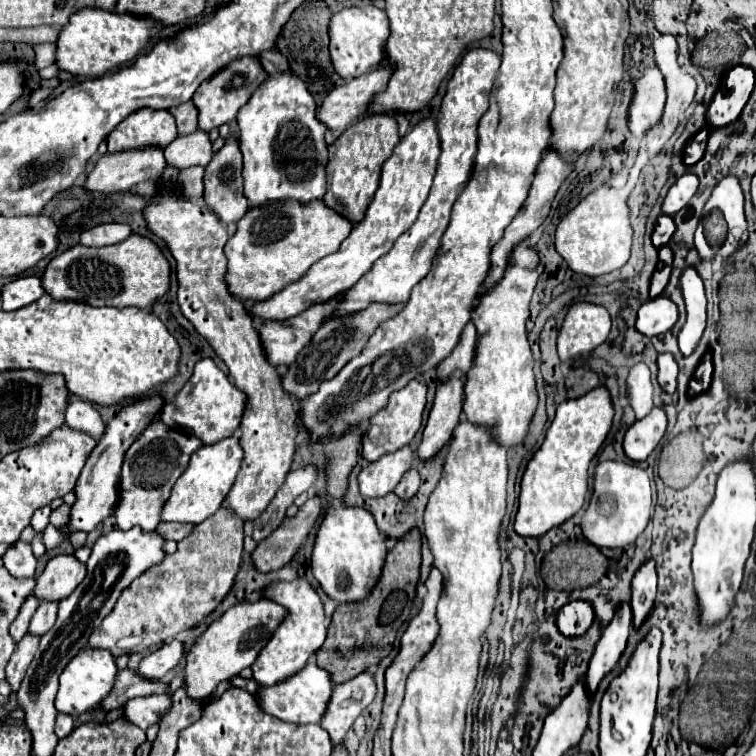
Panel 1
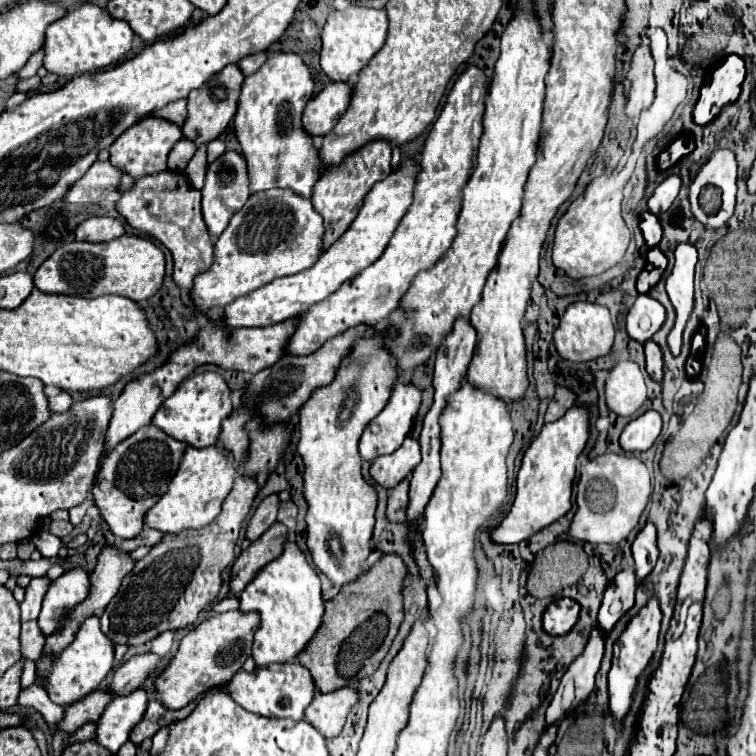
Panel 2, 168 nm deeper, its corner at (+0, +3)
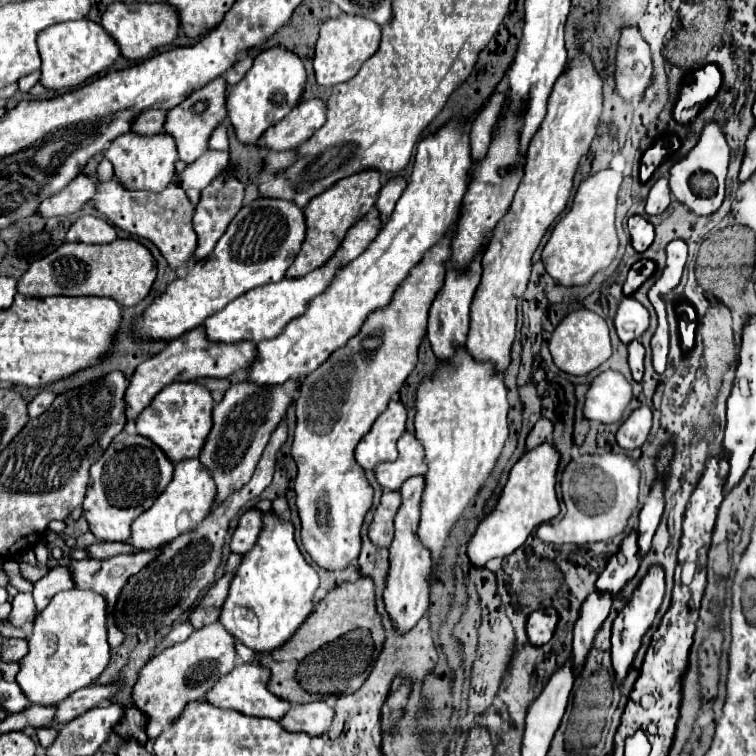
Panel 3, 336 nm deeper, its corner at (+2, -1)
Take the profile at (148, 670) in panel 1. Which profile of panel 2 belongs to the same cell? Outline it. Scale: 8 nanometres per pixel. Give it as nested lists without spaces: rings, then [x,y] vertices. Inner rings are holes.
[[[141,654],[141,656],[133,656],[131,660],[123,662],[113,676],[107,680],[107,690],[115,696],[125,696],[133,690],[137,690],[141,686],[141,682],[155,670],[155,666],[161,662],[161,656],[157,654]]]

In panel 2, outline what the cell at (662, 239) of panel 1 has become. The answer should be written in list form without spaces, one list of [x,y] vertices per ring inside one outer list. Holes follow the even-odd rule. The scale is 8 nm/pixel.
[[[643,212],[643,214],[639,216],[639,228],[641,228],[643,238],[645,238],[645,244],[647,244],[649,248],[653,248],[653,246],[659,244],[663,230],[661,230],[659,218],[657,218],[655,214],[651,214],[651,212]]]

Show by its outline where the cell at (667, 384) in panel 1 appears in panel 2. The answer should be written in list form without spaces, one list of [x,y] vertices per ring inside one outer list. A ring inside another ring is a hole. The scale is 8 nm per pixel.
[[[647,340],[647,342],[643,342],[643,350],[645,350],[645,368],[647,368],[647,374],[655,382],[661,382],[661,378],[663,378],[661,348],[653,340]]]

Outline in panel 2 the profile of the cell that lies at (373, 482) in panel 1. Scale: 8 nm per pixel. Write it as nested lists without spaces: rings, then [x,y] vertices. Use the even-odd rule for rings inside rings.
[[[405,438],[405,442],[401,444],[399,450],[395,450],[389,456],[381,456],[381,458],[373,460],[371,476],[377,484],[391,490],[401,480],[405,480],[419,462],[421,462],[419,442],[415,438]]]

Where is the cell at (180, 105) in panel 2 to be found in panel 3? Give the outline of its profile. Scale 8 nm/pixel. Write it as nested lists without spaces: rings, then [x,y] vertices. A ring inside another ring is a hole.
[[[151,110],[151,112],[143,112],[137,116],[137,120],[133,122],[131,130],[137,134],[159,134],[165,128],[165,118],[167,118],[167,110]]]

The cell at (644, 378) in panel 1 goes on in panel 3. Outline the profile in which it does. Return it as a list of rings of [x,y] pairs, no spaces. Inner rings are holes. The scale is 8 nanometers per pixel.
[[[615,370],[601,372],[587,390],[585,416],[603,424],[621,420],[625,408],[633,400],[633,388],[629,380]]]

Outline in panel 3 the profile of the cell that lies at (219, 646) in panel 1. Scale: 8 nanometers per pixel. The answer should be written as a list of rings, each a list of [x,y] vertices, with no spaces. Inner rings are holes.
[[[219,622],[203,626],[195,630],[185,642],[173,644],[155,654],[143,666],[143,670],[139,672],[139,680],[133,686],[135,706],[149,716],[147,736],[155,740],[163,728],[179,718],[189,702],[201,700],[221,676],[231,672],[231,668],[235,666],[235,656],[235,638]]]

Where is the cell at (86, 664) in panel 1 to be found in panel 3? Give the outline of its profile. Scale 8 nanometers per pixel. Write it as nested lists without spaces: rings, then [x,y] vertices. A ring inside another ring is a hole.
[[[71,588],[65,592],[59,592],[51,598],[49,606],[35,618],[35,632],[29,638],[29,654],[19,662],[21,670],[17,674],[17,684],[23,688],[23,694],[39,706],[59,706],[71,692],[79,688],[91,686],[99,674],[105,670],[111,658],[111,648],[107,644],[107,626],[105,626],[105,598]]]

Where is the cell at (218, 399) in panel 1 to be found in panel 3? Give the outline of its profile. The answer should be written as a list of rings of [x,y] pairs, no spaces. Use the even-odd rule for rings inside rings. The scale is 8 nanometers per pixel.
[[[175,382],[163,388],[153,398],[151,406],[147,406],[145,412],[135,420],[137,434],[155,440],[155,444],[159,444],[159,448],[163,448],[163,452],[167,452],[173,462],[197,458],[213,428],[213,404],[213,396],[205,386],[197,382]]]

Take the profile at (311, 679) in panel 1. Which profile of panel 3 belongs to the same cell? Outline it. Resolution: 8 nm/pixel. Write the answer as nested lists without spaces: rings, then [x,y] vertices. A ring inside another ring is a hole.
[[[241,664],[235,666],[227,676],[223,676],[223,680],[219,680],[209,692],[207,692],[207,700],[219,708],[231,708],[237,712],[243,712],[247,716],[263,716],[263,718],[271,718],[271,720],[281,720],[287,710],[291,708],[291,704],[275,694],[269,692],[269,682],[271,682],[271,672],[265,666],[257,666],[257,664]]]

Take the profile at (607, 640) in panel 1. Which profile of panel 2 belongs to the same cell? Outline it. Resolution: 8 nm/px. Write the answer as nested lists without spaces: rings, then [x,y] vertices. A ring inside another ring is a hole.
[[[631,568],[621,570],[605,588],[603,602],[599,608],[599,628],[609,632],[619,618],[631,610],[633,598],[635,598],[635,588],[637,588],[637,576]]]

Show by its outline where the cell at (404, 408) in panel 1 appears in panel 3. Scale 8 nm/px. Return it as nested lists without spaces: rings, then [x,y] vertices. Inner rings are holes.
[[[391,400],[387,410],[375,420],[371,430],[355,448],[355,458],[365,470],[373,470],[381,462],[397,458],[397,440],[405,432],[407,410],[401,400]]]

